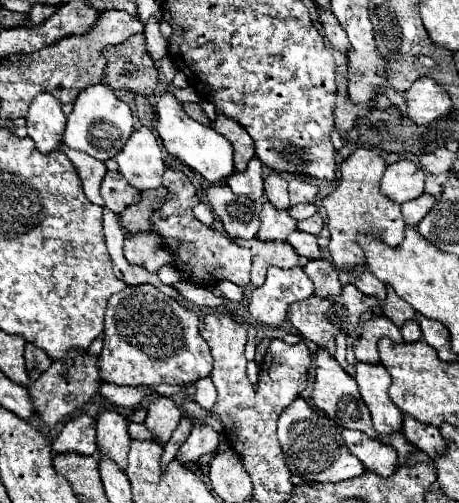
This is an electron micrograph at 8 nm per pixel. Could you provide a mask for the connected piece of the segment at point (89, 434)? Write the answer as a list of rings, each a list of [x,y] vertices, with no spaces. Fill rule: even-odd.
[[[86,413],[70,419],[52,443],[54,453],[74,451],[80,455],[94,455],[96,449],[96,419]]]

